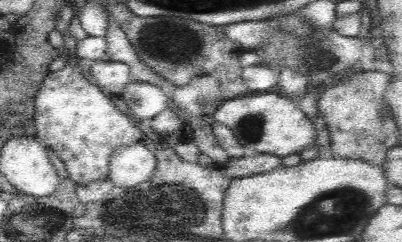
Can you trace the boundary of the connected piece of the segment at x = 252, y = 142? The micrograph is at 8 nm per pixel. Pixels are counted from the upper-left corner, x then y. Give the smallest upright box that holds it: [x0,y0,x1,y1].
[213,90,321,156]

